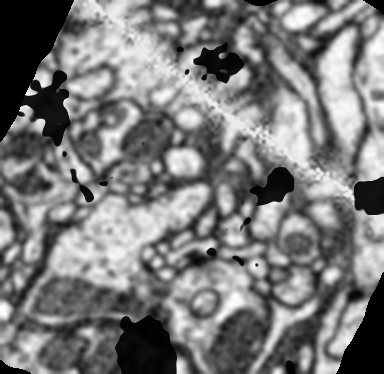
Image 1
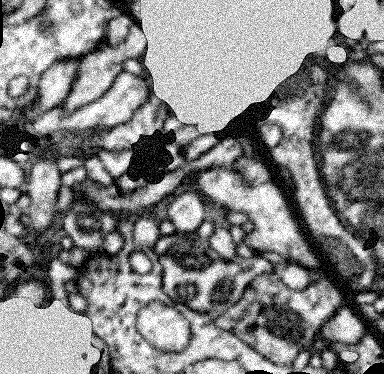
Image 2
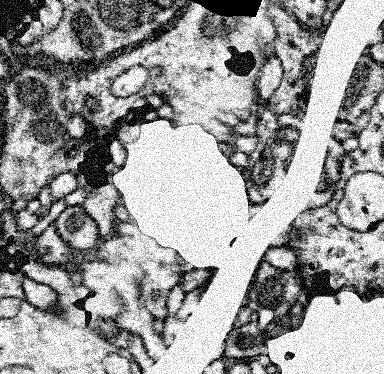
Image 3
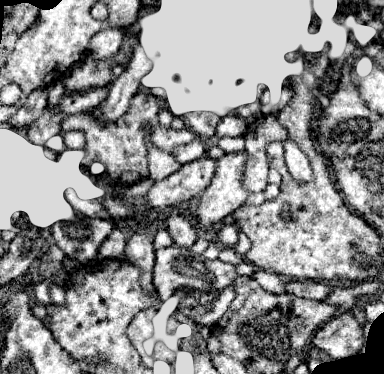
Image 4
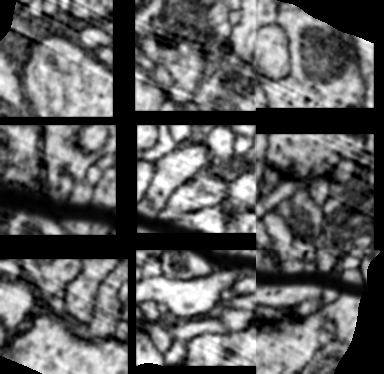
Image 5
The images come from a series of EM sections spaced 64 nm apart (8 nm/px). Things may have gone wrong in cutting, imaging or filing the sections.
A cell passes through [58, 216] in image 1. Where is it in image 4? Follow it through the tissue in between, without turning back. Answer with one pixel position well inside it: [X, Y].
[274, 284]

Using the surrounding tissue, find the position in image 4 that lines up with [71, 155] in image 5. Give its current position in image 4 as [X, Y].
[301, 188]

